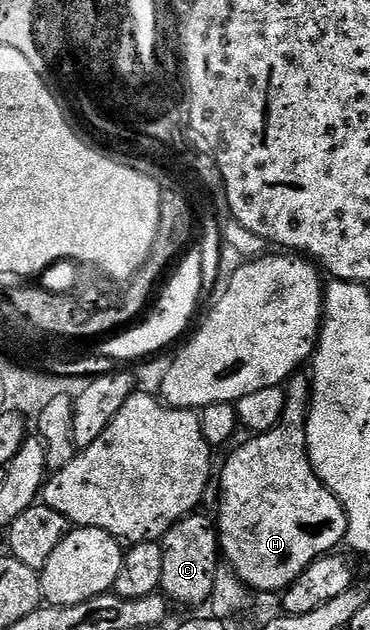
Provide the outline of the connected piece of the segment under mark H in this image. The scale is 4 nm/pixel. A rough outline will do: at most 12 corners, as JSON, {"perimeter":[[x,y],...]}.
{"perimeter":[[311,380],[219,468],[221,556],[284,593],[344,541],[309,461]]}

